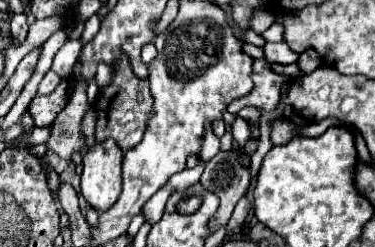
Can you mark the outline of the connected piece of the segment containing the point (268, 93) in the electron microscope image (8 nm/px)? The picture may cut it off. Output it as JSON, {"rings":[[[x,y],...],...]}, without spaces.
{"rings":[[[255,62],[253,64],[253,82],[255,82],[255,88],[251,94],[235,100],[229,104],[229,112],[231,114],[237,114],[237,110],[245,108],[245,106],[257,106],[261,108],[263,112],[271,112],[277,108],[279,104],[279,90],[281,90],[281,84],[287,80],[287,76],[281,76],[281,74],[273,74],[269,70],[269,64],[267,62]]]}

